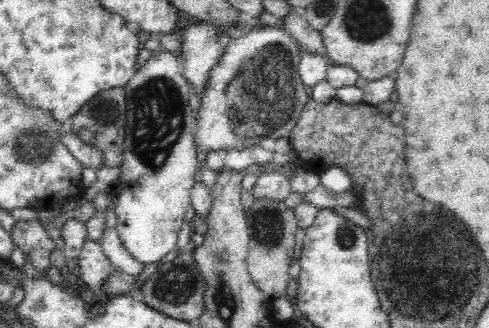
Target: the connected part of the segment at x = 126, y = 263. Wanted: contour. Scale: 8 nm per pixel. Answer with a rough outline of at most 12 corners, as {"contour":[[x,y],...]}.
{"contour":[[116,227],[103,228],[99,243],[113,267],[132,277],[144,264],[125,250]]}

